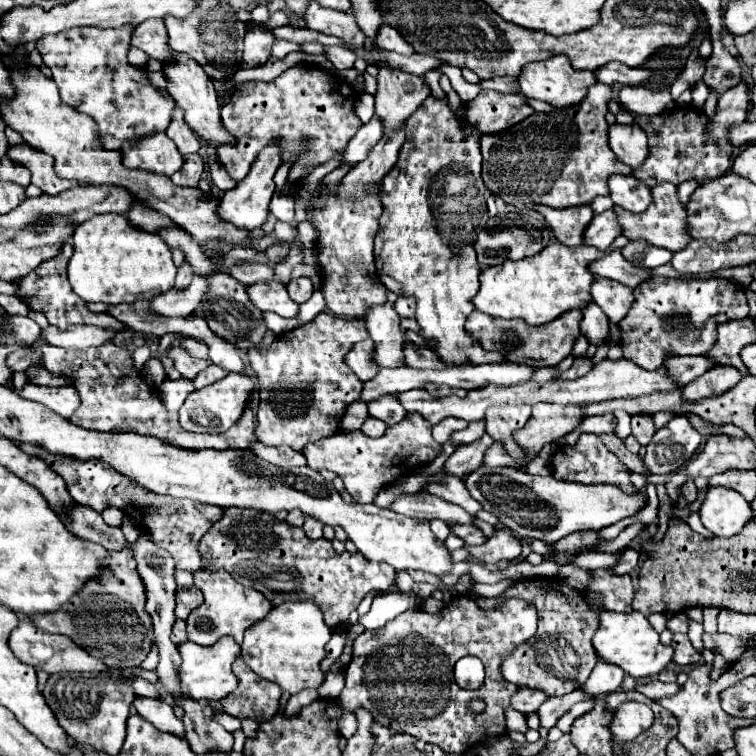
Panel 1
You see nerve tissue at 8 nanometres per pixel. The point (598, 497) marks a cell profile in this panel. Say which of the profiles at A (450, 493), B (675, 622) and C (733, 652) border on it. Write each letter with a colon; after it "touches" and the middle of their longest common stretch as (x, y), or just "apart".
A: touches (472, 495)
B: apart
C: apart

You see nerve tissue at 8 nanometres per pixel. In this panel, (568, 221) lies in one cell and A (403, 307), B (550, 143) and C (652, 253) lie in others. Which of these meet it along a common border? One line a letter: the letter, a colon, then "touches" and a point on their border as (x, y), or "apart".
A: apart
B: touches (562, 207)
C: apart

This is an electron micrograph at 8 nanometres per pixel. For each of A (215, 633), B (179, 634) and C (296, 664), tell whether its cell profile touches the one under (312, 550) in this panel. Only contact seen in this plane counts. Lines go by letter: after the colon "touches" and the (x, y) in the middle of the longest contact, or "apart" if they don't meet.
A: touches (242, 584)
B: apart
C: touches (309, 601)

